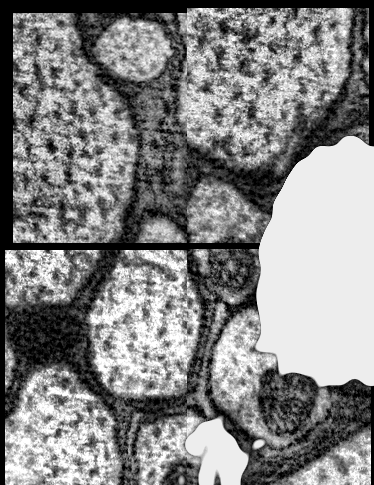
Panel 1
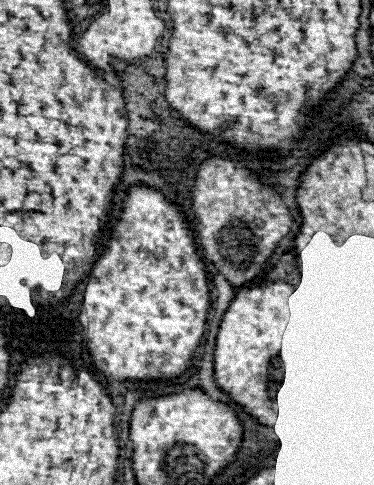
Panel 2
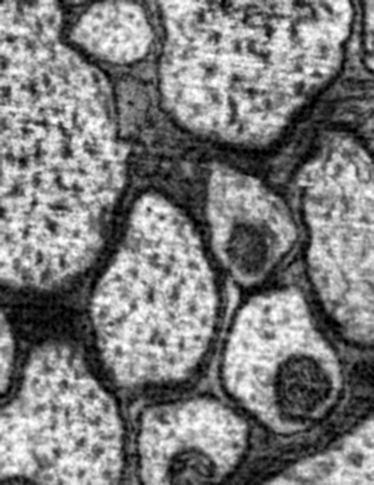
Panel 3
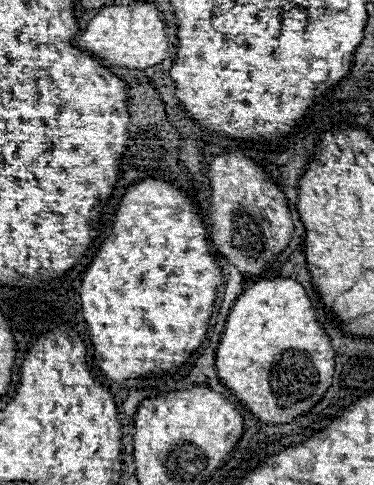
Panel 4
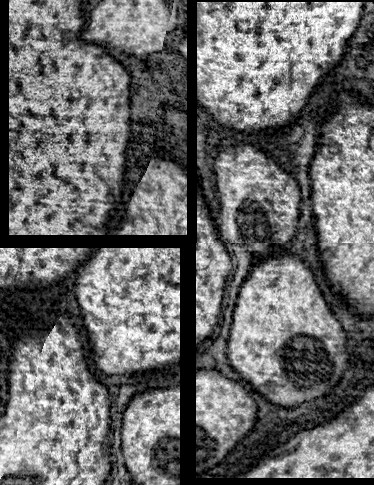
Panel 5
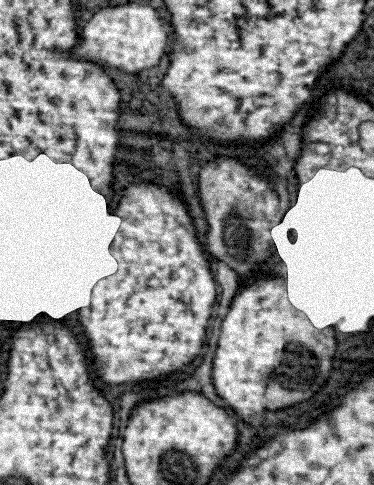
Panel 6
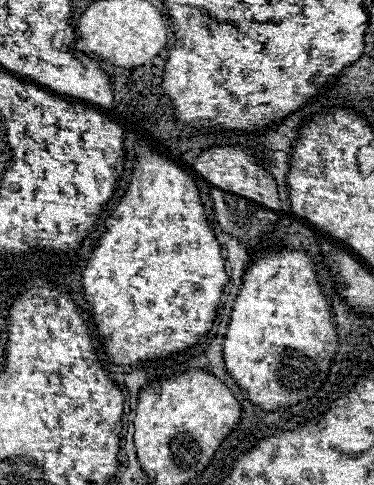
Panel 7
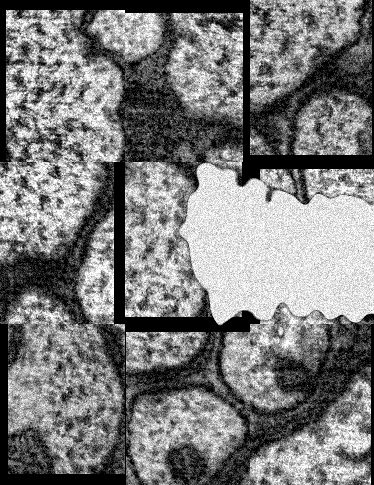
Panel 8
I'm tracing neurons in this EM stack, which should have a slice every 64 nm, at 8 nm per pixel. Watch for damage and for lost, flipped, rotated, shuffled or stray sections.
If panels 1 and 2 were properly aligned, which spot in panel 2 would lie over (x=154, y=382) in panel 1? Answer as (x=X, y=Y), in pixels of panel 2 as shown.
(x=150, y=366)

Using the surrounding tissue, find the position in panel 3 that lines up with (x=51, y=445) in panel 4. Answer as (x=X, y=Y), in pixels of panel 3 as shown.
(x=50, y=440)

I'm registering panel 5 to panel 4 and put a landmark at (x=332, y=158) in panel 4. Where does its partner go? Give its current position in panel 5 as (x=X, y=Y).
(x=345, y=142)

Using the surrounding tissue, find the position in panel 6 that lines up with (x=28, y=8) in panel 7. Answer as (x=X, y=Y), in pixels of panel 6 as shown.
(x=35, y=14)

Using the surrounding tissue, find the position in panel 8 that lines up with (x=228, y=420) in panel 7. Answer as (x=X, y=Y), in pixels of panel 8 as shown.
(x=235, y=438)

